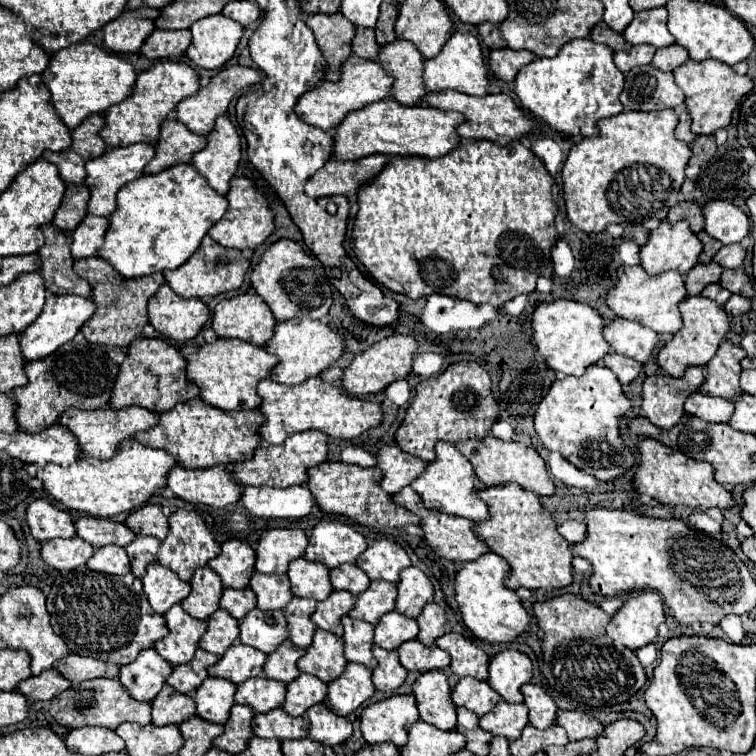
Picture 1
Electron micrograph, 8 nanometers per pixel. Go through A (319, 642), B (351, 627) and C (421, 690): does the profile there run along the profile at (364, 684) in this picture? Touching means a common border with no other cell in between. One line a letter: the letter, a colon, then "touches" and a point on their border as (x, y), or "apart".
A: touches (340, 675)
B: touches (360, 664)
C: apart

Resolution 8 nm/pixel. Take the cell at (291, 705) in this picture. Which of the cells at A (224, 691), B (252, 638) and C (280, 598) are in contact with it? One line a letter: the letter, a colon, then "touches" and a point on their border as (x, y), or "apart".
A: apart
B: apart
C: apart

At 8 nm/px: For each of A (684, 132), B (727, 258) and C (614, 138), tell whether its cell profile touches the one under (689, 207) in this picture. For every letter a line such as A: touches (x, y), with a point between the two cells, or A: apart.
A: apart
B: apart
C: touches (671, 209)

